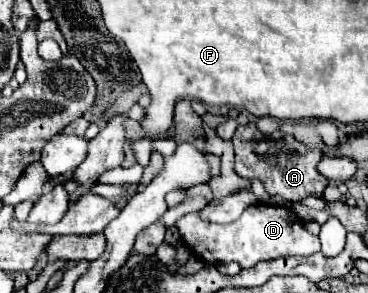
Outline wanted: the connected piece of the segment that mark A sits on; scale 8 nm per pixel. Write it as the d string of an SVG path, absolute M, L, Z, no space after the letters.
M251 122L247 126L239 126L233 136L235 148L235 172L241 178L259 178L269 194L279 194L287 202L297 202L307 196L323 198L323 190L327 186L327 178L317 172L317 162L321 160L319 150L305 148L291 132L279 130L277 136L263 136L259 128Z

